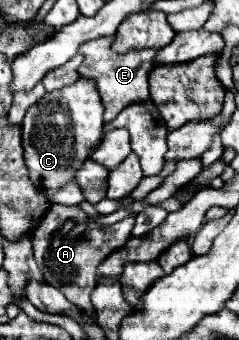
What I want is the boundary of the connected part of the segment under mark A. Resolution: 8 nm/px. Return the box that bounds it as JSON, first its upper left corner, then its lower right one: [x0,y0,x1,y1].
[32,205,134,319]

